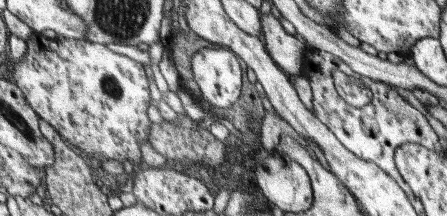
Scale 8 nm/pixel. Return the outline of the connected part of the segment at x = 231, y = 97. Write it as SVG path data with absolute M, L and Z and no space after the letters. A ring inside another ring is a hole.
M216 46L203 48L193 55L191 62L205 101L224 110L237 104L243 88L243 68L235 52Z

